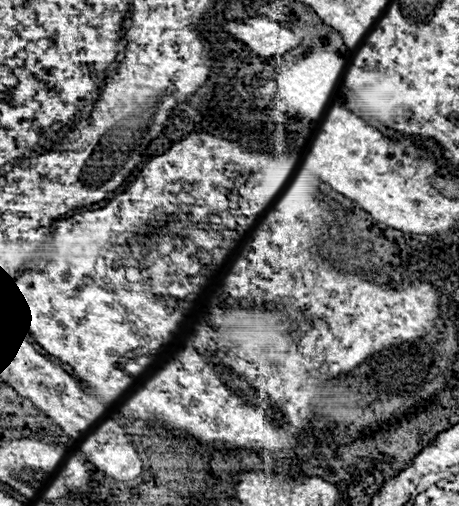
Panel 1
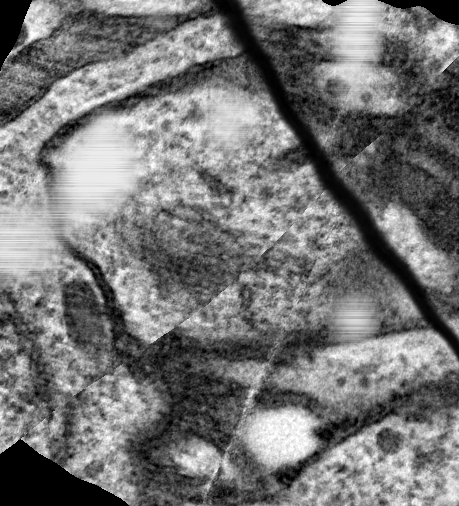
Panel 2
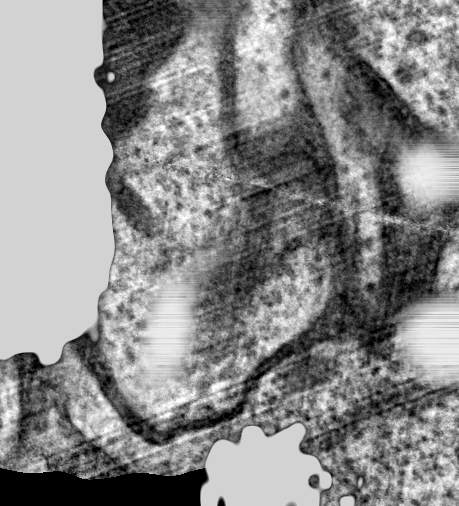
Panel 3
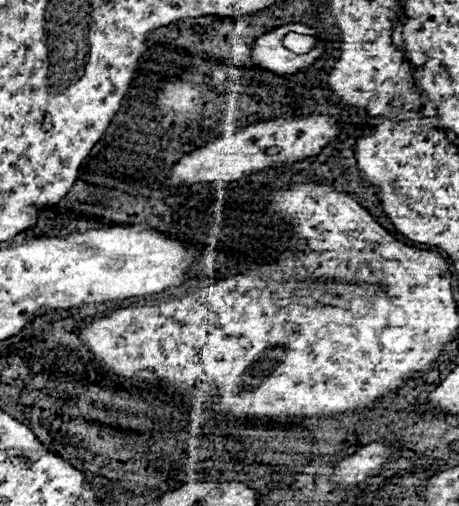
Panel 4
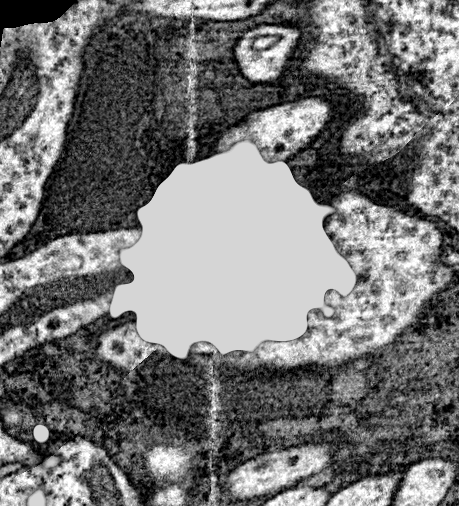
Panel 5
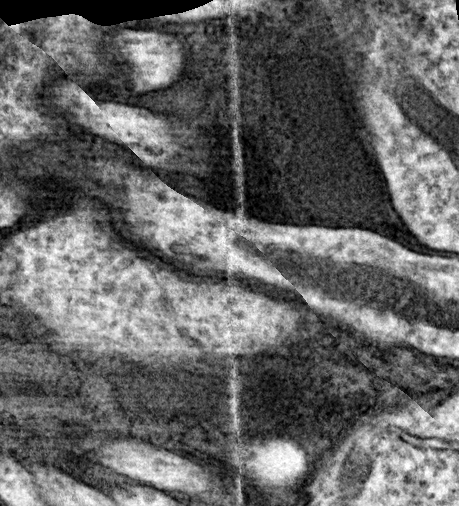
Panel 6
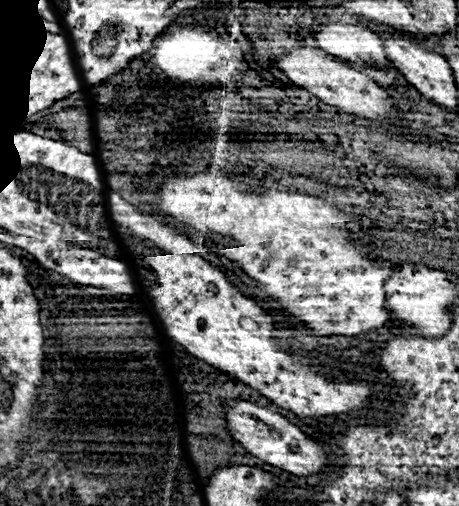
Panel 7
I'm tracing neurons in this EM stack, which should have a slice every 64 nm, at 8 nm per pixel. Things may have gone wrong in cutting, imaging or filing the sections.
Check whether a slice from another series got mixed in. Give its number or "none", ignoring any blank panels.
none

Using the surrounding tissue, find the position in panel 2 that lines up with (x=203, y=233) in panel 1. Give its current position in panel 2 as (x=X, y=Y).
(x=195, y=282)

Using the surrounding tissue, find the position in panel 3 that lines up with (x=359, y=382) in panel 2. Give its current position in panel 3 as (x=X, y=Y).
(x=356, y=113)

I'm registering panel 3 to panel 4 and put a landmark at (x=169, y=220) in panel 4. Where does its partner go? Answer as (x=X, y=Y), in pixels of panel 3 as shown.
(x=302, y=147)

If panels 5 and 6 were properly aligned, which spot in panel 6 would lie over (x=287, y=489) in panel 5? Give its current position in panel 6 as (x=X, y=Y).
(x=164, y=494)

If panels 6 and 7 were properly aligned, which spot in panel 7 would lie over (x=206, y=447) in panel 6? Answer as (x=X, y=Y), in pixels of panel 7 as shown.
(x=260, y=82)

